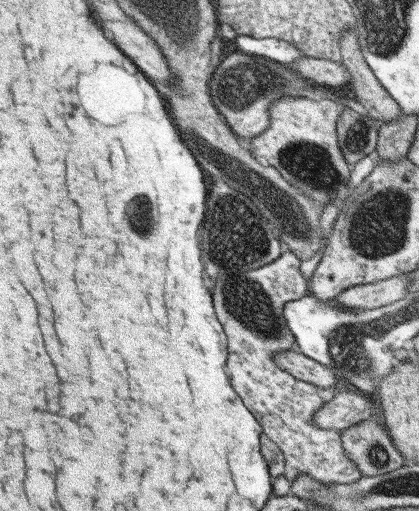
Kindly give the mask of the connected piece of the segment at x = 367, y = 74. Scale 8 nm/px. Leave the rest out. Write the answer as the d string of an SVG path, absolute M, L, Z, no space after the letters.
M352 29L340 31L340 63L350 73L351 93L366 110L367 118L382 122L396 119L401 110L397 102L382 88L358 46L357 34Z

